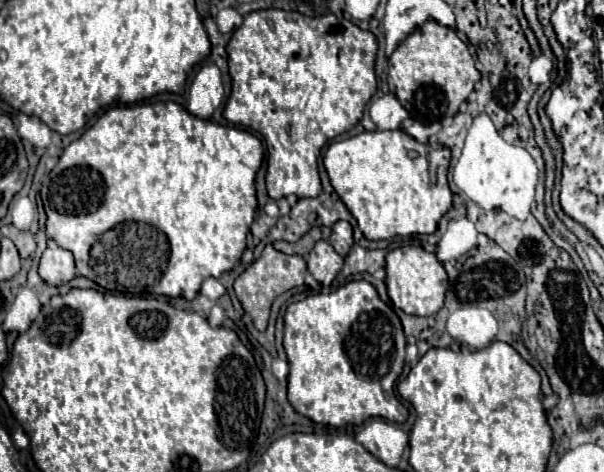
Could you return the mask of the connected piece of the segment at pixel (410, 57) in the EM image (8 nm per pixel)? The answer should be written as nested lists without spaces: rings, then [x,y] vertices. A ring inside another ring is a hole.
[[[433,20],[425,22],[397,46],[389,58],[387,70],[389,90],[399,98],[411,118],[421,124],[437,124],[445,116],[455,116],[479,78],[479,70],[475,68],[467,44],[453,28],[441,26]]]

